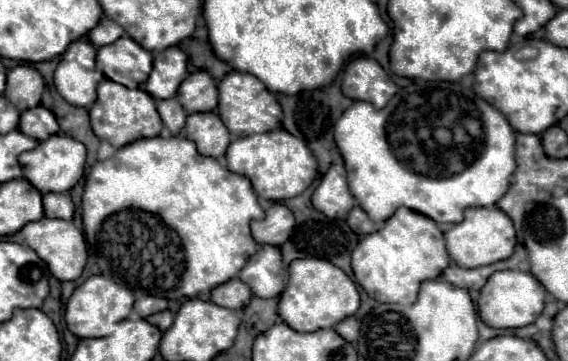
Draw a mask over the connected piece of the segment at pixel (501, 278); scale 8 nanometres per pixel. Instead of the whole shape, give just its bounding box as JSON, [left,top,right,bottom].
[478,271,546,329]

